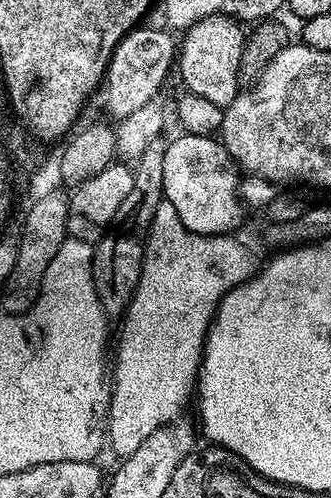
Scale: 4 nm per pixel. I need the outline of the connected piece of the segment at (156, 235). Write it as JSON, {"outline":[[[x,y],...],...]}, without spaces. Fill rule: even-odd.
{"outline":[[[161,200],[155,211],[153,221],[147,230],[147,244],[145,246],[145,262],[141,264],[141,278],[137,284],[133,297],[129,300],[129,307],[123,314],[125,326],[121,329],[121,338],[117,341],[117,378],[111,381],[111,396],[109,399],[109,416],[107,418],[107,445],[118,453],[118,458],[124,459],[135,455],[142,443],[156,429],[161,429],[171,421],[178,420],[181,404],[189,397],[189,388],[194,388],[195,378],[199,373],[199,358],[205,348],[205,335],[209,326],[213,323],[213,314],[217,311],[217,305],[225,294],[230,293],[236,285],[241,285],[250,277],[254,276],[259,269],[259,261],[253,258],[253,253],[241,241],[236,241],[233,235],[206,235],[203,233],[189,233],[183,227],[175,207],[167,200]]]}

